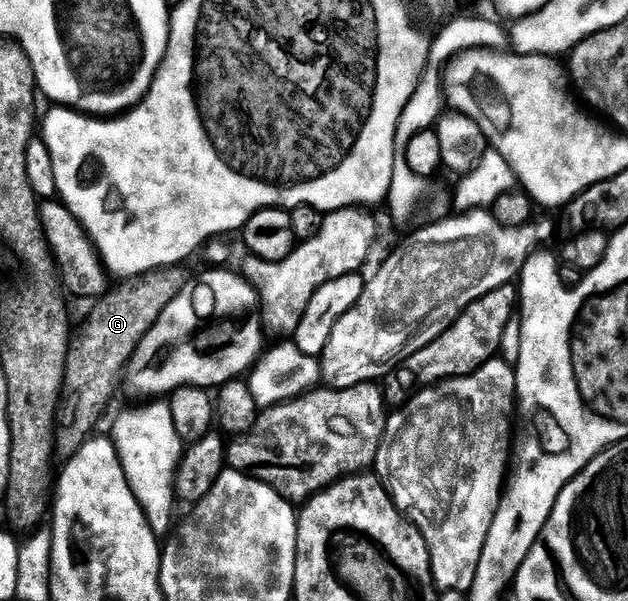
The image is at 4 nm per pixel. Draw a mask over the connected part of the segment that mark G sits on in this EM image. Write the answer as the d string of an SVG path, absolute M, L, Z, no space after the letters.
M184 267L156 269L135 280L128 279L117 287L109 288L103 297L95 302L92 314L84 327L82 337L69 348L64 372L64 392L60 411L56 414L56 441L54 457L57 462L66 463L97 432L96 424L104 417L120 376L132 364L132 357L142 339L158 323L162 311L170 307L184 288L190 274Z

